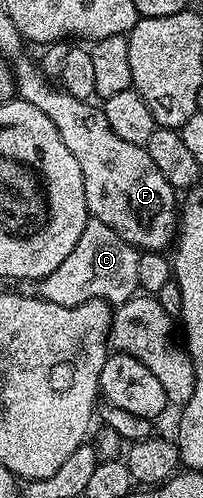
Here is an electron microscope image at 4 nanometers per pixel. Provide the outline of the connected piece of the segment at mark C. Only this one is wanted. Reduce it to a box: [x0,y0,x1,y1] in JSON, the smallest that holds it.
[35,217,139,307]

